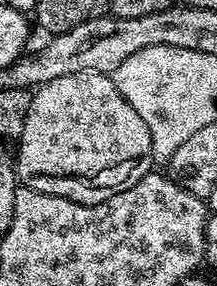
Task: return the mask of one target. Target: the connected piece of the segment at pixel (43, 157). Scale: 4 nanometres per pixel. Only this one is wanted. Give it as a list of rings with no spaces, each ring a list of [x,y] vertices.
[[[105,72],[64,74],[52,82],[41,85],[30,97],[30,105],[24,118],[22,134],[17,137],[16,144],[18,144],[18,152],[16,148],[16,176],[21,187],[31,188],[40,194],[52,194],[60,198],[68,198],[74,200],[77,204],[99,204],[132,186],[136,186],[136,182],[140,182],[140,178],[144,178],[151,172],[152,161],[154,160],[152,134],[148,130],[148,126],[144,126],[144,118],[140,118],[140,114],[136,114],[136,110],[132,110],[130,103],[122,97],[118,87],[114,85],[113,79]]]

